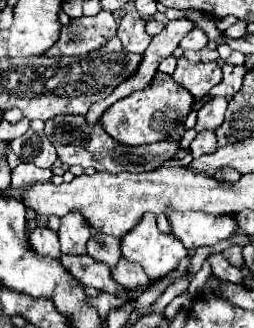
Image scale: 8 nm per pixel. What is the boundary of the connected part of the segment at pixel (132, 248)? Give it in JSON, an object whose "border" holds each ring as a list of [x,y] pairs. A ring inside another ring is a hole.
{"border":[[[145,213],[143,219],[121,237],[121,255],[127,261],[141,263],[147,277],[157,279],[175,269],[181,259],[187,259],[189,251],[177,237],[157,229],[153,213]]]}

